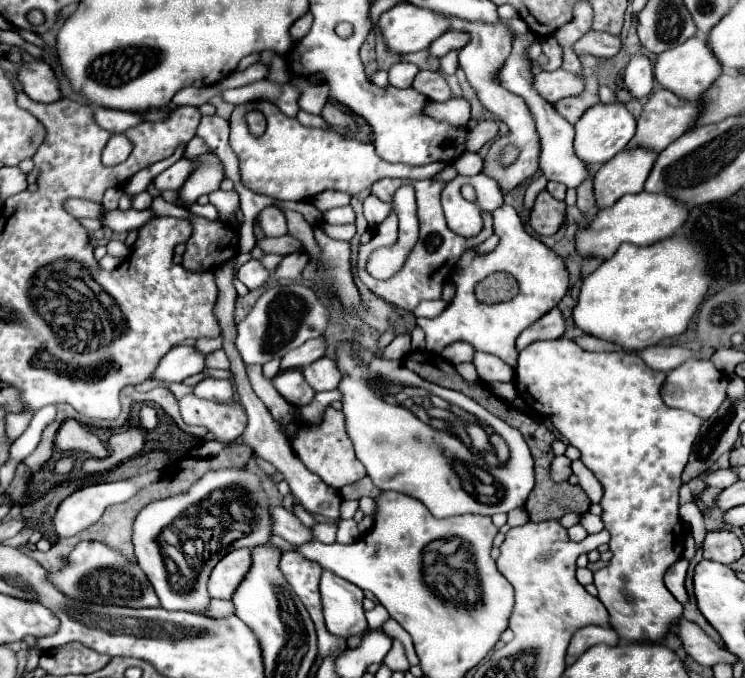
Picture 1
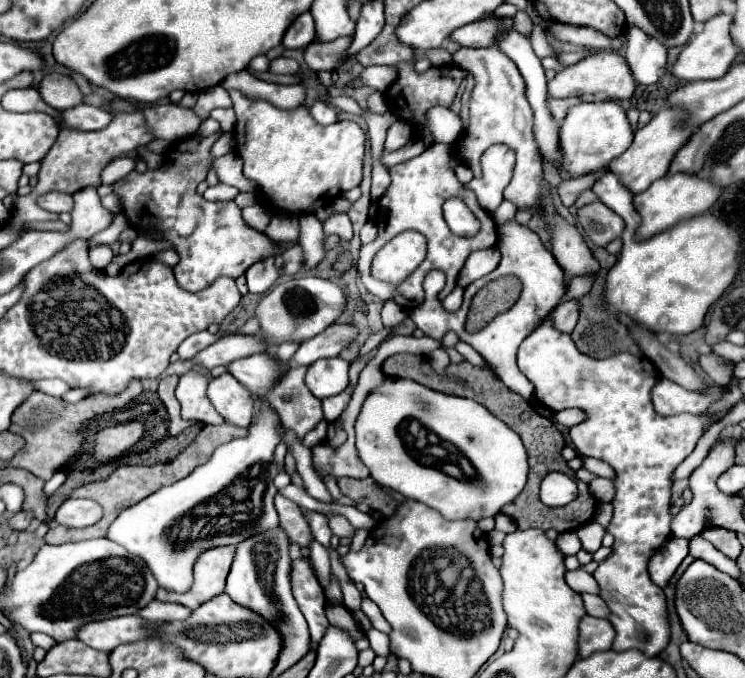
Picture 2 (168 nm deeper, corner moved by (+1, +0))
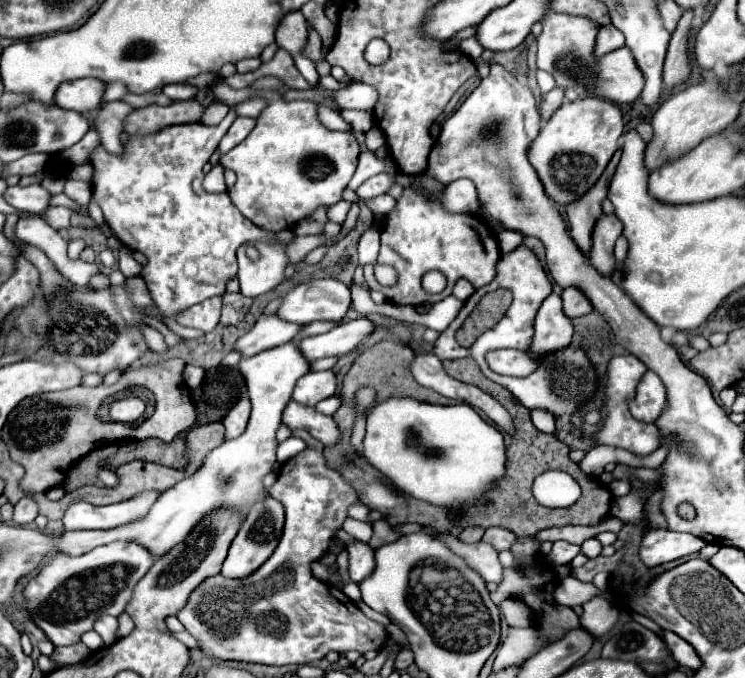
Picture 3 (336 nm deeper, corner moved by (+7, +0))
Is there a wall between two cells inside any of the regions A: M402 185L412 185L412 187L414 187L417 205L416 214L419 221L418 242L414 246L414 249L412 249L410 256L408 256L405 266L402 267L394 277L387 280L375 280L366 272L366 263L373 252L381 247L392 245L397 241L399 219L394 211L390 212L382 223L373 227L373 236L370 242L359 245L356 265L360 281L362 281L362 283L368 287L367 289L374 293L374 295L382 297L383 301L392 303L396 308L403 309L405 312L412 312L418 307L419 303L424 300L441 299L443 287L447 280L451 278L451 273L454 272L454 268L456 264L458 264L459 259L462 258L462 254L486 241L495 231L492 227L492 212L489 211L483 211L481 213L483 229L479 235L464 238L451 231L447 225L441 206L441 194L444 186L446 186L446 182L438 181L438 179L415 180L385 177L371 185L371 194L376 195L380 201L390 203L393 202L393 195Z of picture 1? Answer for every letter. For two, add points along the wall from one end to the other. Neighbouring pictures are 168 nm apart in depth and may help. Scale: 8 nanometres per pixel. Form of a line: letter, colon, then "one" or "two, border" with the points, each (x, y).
A: one

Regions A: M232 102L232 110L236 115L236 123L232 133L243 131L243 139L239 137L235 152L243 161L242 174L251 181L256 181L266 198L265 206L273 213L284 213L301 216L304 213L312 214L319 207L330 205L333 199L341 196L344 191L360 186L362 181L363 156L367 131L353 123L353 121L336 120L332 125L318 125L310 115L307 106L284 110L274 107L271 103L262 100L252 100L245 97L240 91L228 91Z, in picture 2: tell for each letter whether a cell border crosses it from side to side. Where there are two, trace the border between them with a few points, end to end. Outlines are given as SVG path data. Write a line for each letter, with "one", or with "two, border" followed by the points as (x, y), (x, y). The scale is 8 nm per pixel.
A: one

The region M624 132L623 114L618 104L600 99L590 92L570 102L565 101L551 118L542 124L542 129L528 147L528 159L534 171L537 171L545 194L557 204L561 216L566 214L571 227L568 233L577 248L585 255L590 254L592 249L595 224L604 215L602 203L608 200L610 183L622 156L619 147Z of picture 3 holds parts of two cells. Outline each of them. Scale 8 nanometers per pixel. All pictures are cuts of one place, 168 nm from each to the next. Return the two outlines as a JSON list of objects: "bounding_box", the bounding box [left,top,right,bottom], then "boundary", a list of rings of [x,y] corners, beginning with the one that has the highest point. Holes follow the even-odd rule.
[{"bounding_box":[528,93,624,216],"boundary":[[[593,93],[565,101],[528,147],[528,159],[541,180],[545,194],[557,204],[561,216],[569,204],[577,202],[600,179],[613,154],[621,145],[624,134],[621,108]]]},{"bounding_box":[566,149,621,255],"boundary":[[[618,149],[607,164],[605,172],[601,174],[597,183],[594,183],[594,187],[589,188],[577,202],[569,204],[566,208],[566,216],[571,227],[568,233],[577,248],[585,255],[590,254],[592,249],[593,230],[597,221],[604,215],[602,203],[608,200],[610,183],[621,156],[621,149]]]}]

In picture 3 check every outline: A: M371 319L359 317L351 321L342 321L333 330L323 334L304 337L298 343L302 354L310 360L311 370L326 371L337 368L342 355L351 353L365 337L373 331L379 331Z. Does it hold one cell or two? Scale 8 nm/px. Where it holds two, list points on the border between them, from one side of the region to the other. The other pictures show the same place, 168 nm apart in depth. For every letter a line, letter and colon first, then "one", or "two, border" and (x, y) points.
A: two, border (339, 360), (335, 356), (326, 356), (310, 361)

